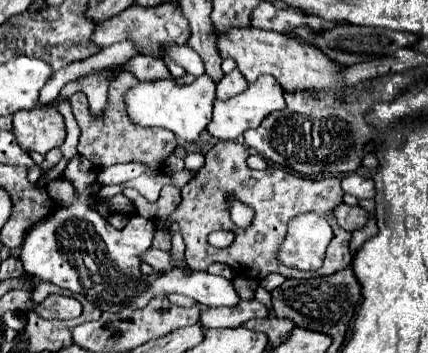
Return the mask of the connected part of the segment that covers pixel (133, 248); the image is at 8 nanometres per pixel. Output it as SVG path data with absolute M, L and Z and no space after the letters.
M80 155L69 162L63 175L75 186L77 200L73 204L59 206L53 216L33 226L21 250L25 272L33 274L39 280L83 294L101 312L117 312L125 306L141 308L147 306L155 296L169 294L185 294L205 306L235 306L239 302L233 284L223 276L193 270L143 274L139 256L151 246L155 224L135 214L129 218L123 230L113 228L101 214L89 208L89 198L93 196L89 186L97 176L93 164Z

